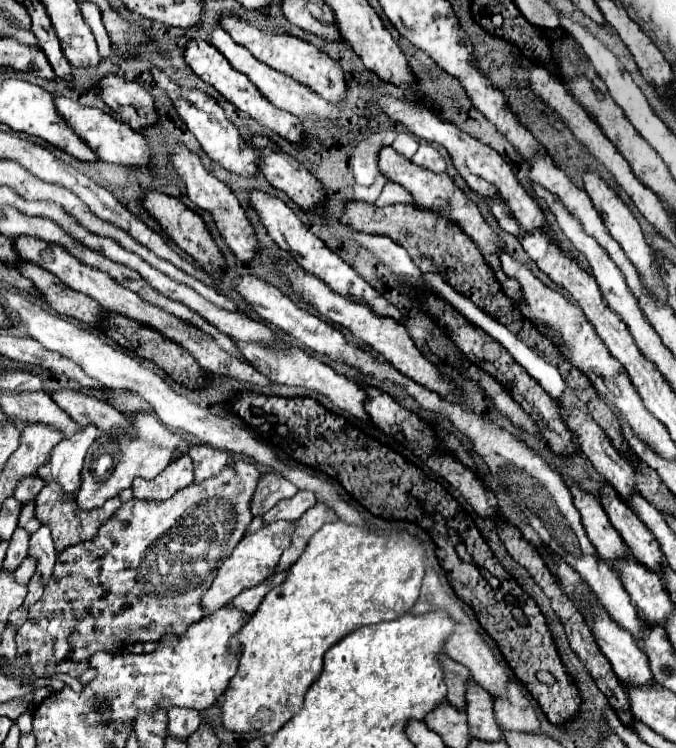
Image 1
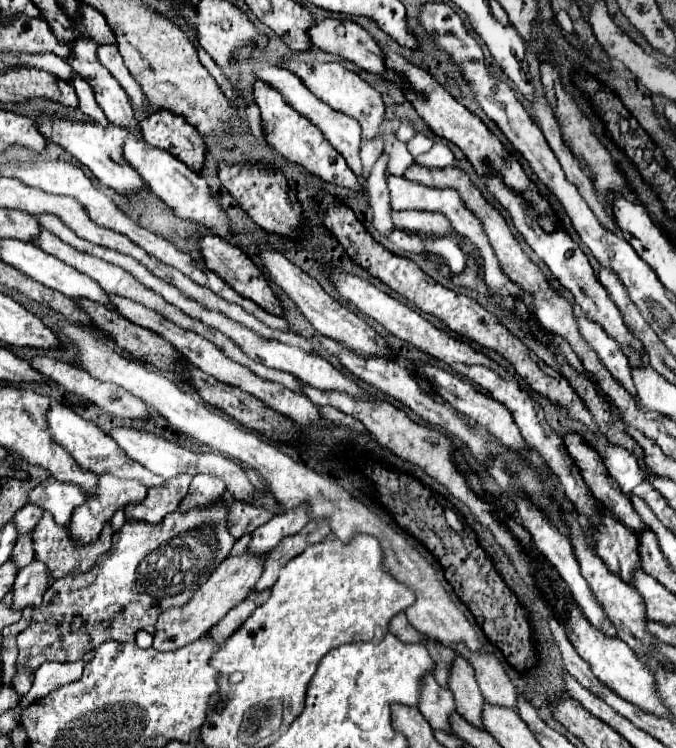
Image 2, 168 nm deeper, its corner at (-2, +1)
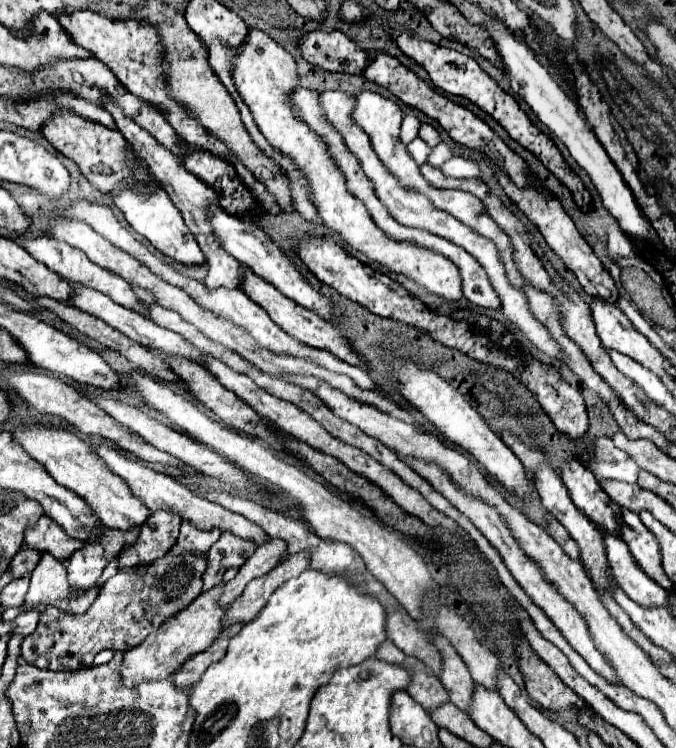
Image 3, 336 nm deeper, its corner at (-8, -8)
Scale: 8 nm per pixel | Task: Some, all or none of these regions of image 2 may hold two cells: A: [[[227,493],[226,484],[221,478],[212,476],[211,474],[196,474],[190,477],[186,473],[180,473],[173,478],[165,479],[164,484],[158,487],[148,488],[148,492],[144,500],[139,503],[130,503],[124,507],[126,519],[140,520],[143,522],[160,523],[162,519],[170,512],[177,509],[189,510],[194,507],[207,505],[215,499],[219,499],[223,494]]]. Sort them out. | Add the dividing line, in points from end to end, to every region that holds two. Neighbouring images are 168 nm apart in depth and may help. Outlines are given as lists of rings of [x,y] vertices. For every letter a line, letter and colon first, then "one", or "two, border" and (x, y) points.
A: two, border (193, 477), (178, 505), (179, 508)

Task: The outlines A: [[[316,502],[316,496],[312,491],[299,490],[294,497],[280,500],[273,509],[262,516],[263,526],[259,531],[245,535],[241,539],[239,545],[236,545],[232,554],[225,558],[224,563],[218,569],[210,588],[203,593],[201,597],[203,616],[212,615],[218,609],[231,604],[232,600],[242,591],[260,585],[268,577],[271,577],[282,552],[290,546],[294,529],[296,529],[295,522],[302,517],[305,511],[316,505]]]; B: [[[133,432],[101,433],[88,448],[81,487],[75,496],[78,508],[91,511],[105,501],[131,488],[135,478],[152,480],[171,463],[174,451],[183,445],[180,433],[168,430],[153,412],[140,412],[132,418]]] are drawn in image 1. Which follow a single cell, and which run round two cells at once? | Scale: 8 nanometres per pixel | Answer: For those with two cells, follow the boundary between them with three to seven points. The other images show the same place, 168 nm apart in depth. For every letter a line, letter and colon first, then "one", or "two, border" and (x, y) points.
A: two, border (294, 522), (279, 519), (263, 524)
B: one

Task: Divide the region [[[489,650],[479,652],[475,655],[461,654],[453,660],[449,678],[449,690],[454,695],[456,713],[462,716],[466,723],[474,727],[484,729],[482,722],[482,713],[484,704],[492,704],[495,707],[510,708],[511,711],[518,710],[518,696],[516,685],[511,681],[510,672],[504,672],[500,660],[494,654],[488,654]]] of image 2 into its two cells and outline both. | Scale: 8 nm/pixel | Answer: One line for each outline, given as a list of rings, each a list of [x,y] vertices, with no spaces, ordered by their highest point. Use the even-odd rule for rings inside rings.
[[[487,649],[475,655],[466,654],[467,660],[473,664],[482,697],[485,703],[517,712],[519,691],[511,681],[510,672],[507,671],[506,674],[500,660],[494,654],[488,653]]]
[[[464,654],[457,655],[453,660],[449,690],[454,695],[456,713],[462,716],[466,723],[484,729],[482,713],[485,700],[476,681],[473,664],[470,664]]]

